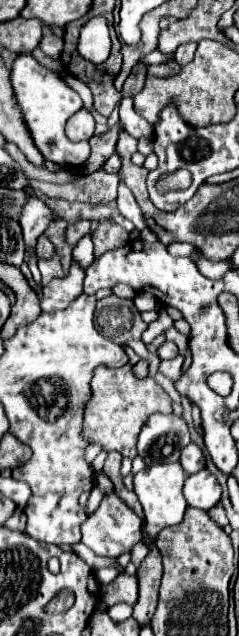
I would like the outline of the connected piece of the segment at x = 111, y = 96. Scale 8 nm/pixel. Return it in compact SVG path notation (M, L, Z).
M83 18L69 22L65 26L65 48L61 54L61 62L63 66L79 80L83 80L89 90L93 92L93 106L103 114L109 116L113 112L113 108L117 106L117 102L121 100L121 92L117 92L113 88L113 80L121 70L121 42L115 36L115 30L111 30L111 38L113 38L113 50L111 56L105 64L89 64L85 60L81 60L75 44L79 38L79 30L83 26Z

